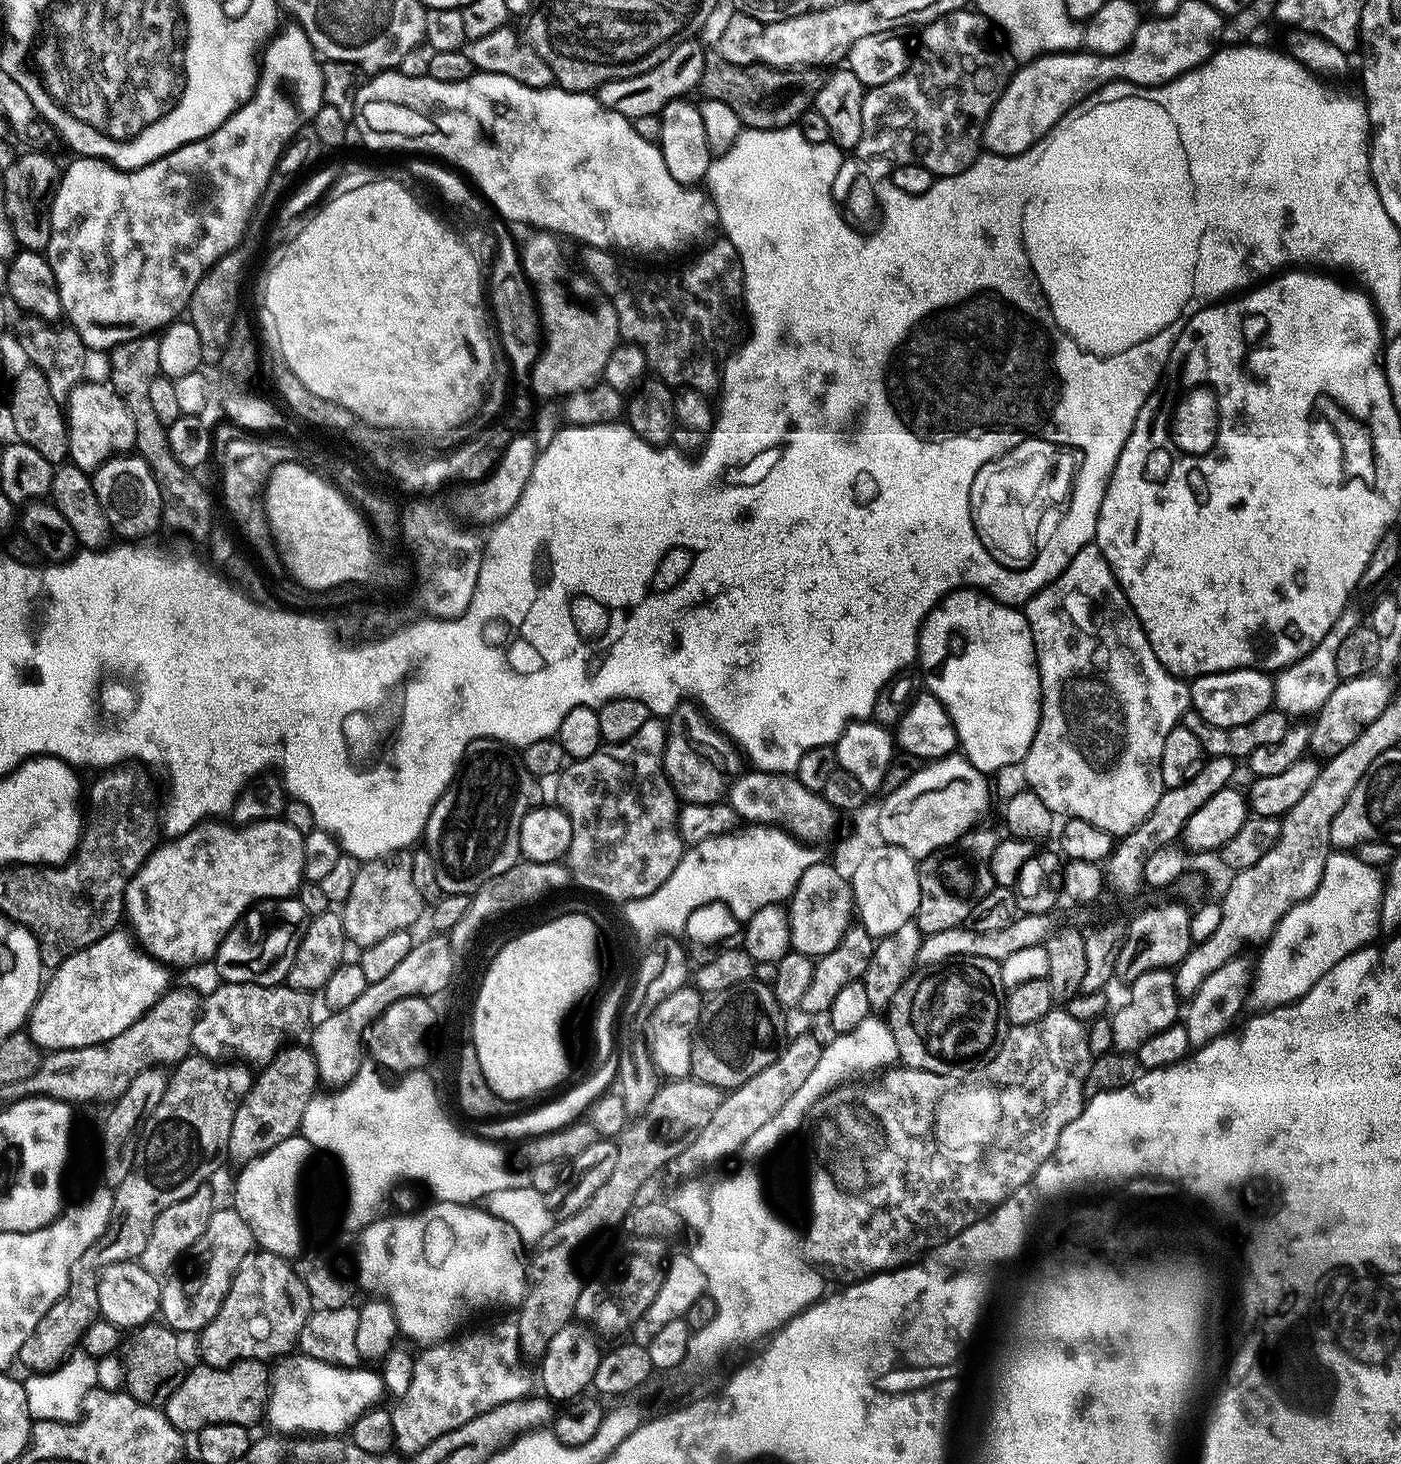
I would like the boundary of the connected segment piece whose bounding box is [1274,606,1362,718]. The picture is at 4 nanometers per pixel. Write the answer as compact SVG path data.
M1355 606L1344 608L1342 614L1338 614L1338 622L1334 622L1334 626L1330 626L1330 634L1326 634L1326 638L1322 638L1322 642L1317 648L1310 650L1310 654L1306 654L1301 660L1295 660L1289 668L1281 668L1279 672L1275 673L1275 707L1290 718L1302 718L1304 714L1311 715L1319 712L1320 707L1326 702L1326 698L1330 698L1330 694L1334 694L1334 690L1341 682L1337 665L1338 646L1342 646L1343 640L1350 634L1350 630L1361 627L1361 624L1362 612L1360 616L1360 612Z

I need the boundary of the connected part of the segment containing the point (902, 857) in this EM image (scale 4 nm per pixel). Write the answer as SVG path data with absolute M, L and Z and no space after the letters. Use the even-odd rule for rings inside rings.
M879 842L865 853L850 883L857 919L872 937L892 934L903 923L915 917L918 903L921 902L918 868L915 857L893 844Z

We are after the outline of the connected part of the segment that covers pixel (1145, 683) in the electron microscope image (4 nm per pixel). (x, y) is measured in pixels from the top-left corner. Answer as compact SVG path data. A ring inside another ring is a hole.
M1094 542L1078 550L1078 554L1074 554L1070 566L1066 566L1063 574L1054 578L1054 582L1050 582L1045 588L1038 589L1028 599L1027 604L1023 605L1022 611L1032 631L1036 669L1040 681L1040 721L1034 734L1034 742L1030 742L1030 750L1022 762L1024 780L1028 783L1025 785L1034 794L1038 794L1038 798L1042 798L1042 802L1046 802L1046 806L1057 817L1090 822L1098 826L1098 830L1106 830L1114 838L1130 834L1138 826L1142 826L1142 822L1146 822L1150 810L1158 806L1158 798L1162 798L1164 793L1165 787L1160 769L1162 745L1166 743L1166 734L1177 728L1183 721L1185 712L1189 711L1188 684L1181 677L1168 672L1166 666L1162 666L1162 662L1158 662L1126 594L1120 589L1120 583L1116 581L1116 576L1106 562L1102 550Z

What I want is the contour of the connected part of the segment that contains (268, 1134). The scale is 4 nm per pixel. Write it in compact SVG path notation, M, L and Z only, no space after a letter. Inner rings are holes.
M311 1047L281 1048L255 1073L252 1089L246 1098L242 1098L234 1114L234 1126L230 1126L227 1155L239 1162L247 1162L278 1146L278 1142L297 1135L306 1106L317 1095L316 1084L320 1083L320 1068L316 1065L316 1055Z

